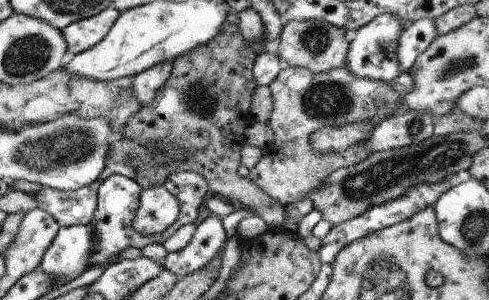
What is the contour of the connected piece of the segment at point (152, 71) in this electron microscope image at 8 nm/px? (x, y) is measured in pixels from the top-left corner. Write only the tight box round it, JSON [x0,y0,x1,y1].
[133,61,173,108]

